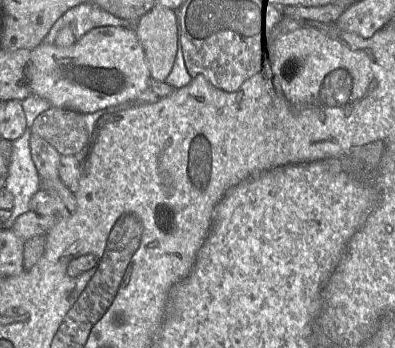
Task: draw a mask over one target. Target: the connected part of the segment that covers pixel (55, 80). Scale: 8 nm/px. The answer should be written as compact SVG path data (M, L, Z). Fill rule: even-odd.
M93 28L69 47L41 43L31 50L26 77L31 93L47 99L52 107L94 113L136 99L149 88L150 71L134 28Z

